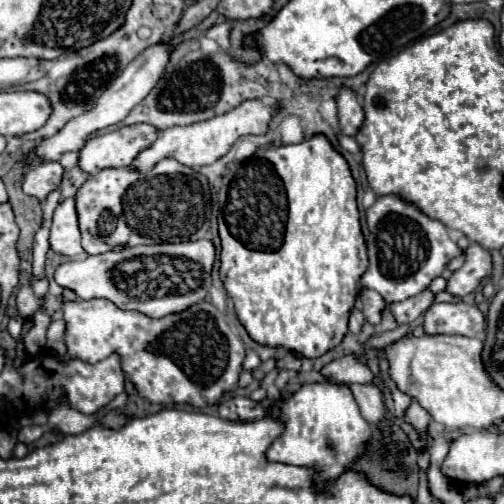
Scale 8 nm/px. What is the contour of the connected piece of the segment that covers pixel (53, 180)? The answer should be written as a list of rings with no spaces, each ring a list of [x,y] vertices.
[[[40,160],[38,164],[30,166],[24,172],[22,190],[28,196],[34,196],[44,202],[46,196],[60,186],[60,180],[62,180],[62,166],[52,160]]]

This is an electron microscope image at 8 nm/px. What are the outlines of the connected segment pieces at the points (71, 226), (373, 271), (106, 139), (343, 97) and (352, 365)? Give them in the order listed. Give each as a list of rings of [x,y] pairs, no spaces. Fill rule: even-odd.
[[[68,198],[62,204],[58,204],[54,212],[54,220],[50,226],[50,248],[56,254],[64,256],[84,254],[84,248],[80,244],[80,228],[78,228],[74,198]]]
[[[398,194],[378,196],[366,212],[366,224],[370,230],[366,238],[370,264],[360,282],[364,288],[376,290],[388,304],[426,290],[428,284],[442,274],[446,262],[460,254],[458,244],[452,242],[442,222],[428,218],[418,206]]]
[[[150,124],[122,126],[118,130],[92,136],[78,152],[78,168],[90,176],[104,168],[124,168],[154,140],[156,128]]]
[[[342,88],[338,98],[338,120],[340,120],[340,132],[346,136],[356,136],[358,128],[364,122],[364,110],[358,104],[356,94],[350,88]]]
[[[344,356],[338,360],[332,360],[322,374],[326,374],[328,380],[336,380],[336,382],[348,382],[348,384],[368,384],[372,382],[372,372],[366,364],[362,364],[358,358],[354,356]]]

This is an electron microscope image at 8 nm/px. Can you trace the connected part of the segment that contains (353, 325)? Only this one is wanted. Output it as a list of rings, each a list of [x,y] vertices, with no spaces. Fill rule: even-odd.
[[[352,308],[352,312],[350,312],[350,320],[348,320],[348,330],[350,330],[352,334],[358,334],[360,328],[362,328],[362,324],[364,324],[364,316],[362,316],[362,312],[360,312],[358,308]]]

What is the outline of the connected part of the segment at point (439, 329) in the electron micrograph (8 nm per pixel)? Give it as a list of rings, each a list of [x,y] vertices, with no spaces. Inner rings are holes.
[[[450,302],[432,304],[424,316],[426,334],[460,334],[460,336],[480,336],[486,328],[484,314],[470,304]]]

